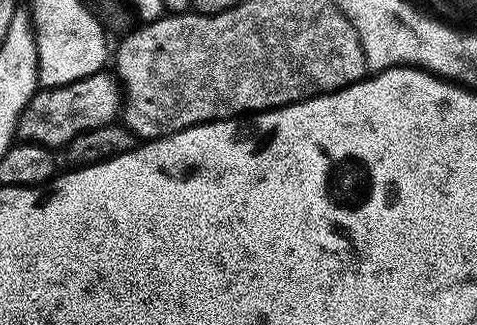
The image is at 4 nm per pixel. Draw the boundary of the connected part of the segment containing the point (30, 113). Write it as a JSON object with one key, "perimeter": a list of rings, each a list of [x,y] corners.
{"perimeter":[[[103,70],[71,84],[42,88],[24,106],[18,118],[17,135],[28,144],[42,144],[51,150],[65,149],[67,144],[88,130],[96,130],[119,119],[122,107],[122,90],[117,75]]]}

